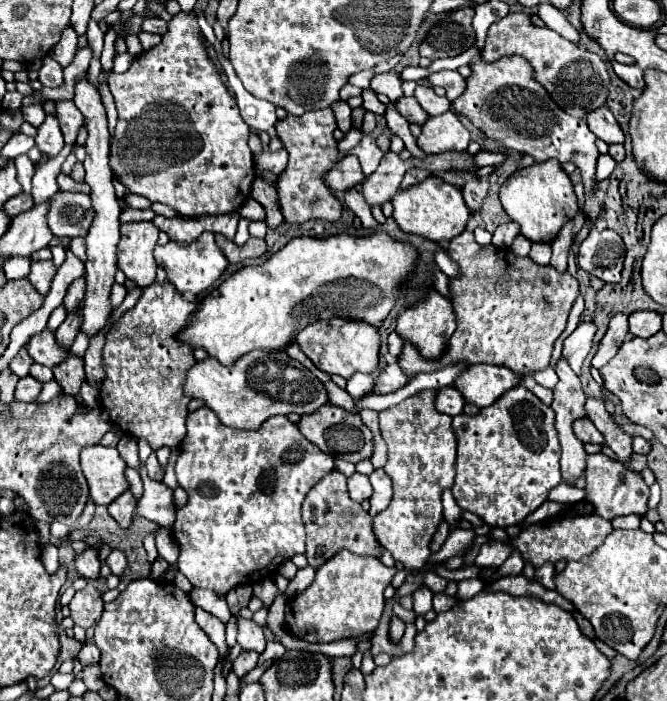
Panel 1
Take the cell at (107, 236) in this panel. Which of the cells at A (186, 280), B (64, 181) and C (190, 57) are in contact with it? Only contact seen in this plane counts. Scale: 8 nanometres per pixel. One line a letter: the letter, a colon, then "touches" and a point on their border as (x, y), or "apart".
A: apart
B: touches (88, 186)
C: touches (109, 161)

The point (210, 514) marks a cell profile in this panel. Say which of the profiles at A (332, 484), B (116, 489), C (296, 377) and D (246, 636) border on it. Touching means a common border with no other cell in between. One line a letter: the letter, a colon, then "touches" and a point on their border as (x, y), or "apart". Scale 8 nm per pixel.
A: touches (301, 509)
B: apart
C: touches (240, 428)
D: apart

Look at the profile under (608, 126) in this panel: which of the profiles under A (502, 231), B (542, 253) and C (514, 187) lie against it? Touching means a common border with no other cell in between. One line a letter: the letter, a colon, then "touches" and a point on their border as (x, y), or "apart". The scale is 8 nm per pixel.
A: apart
B: apart
C: apart

